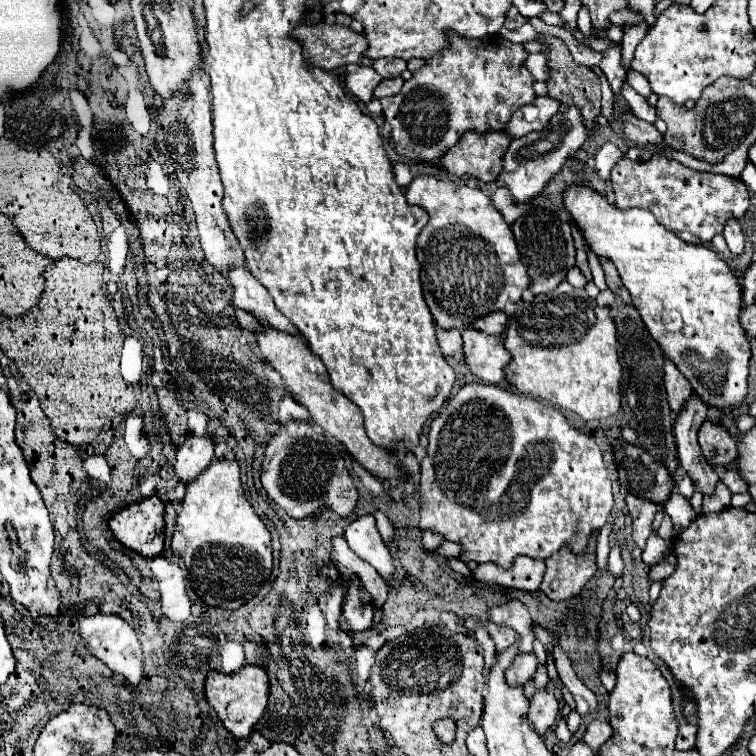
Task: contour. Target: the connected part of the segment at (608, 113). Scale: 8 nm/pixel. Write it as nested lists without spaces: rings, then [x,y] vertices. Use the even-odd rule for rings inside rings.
[[[593,66],[591,67],[591,69],[599,76],[601,82],[601,115],[605,116],[609,120],[609,122],[611,122],[614,117],[614,110],[613,93],[610,88],[609,82],[599,66]]]

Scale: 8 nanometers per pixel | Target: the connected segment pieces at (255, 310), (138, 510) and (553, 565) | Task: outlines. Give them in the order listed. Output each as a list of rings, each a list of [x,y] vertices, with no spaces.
[[[231,268],[227,280],[233,286],[233,304],[237,308],[251,312],[253,316],[265,320],[273,328],[297,334],[297,328],[293,328],[293,324],[289,324],[285,316],[281,316],[265,286],[247,268]]]
[[[153,494],[113,514],[109,530],[125,548],[155,558],[163,552],[163,512],[163,502]]]
[[[597,532],[589,538],[589,548],[583,556],[577,556],[561,548],[555,556],[547,560],[547,572],[539,586],[541,594],[545,594],[549,600],[555,600],[555,602],[563,602],[579,596],[581,588],[589,582],[589,578],[597,570],[595,536]]]

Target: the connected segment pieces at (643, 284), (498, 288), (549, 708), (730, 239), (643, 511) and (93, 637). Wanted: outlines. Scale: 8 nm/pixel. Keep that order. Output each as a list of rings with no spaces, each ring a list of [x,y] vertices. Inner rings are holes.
[[[569,186],[569,188],[565,190],[565,194],[563,194],[563,204],[565,204],[567,212],[571,214],[575,226],[579,228],[579,232],[581,232],[585,244],[589,246],[589,250],[591,250],[597,258],[605,256],[607,260],[611,260],[611,262],[615,264],[615,268],[617,268],[617,272],[619,272],[619,276],[621,276],[621,282],[623,282],[623,286],[629,290],[631,300],[633,300],[633,306],[637,308],[637,312],[639,312],[641,320],[645,322],[649,334],[653,336],[653,340],[657,340],[657,344],[661,346],[663,354],[665,354],[665,356],[677,366],[677,370],[691,382],[693,392],[695,392],[709,408],[715,408],[715,410],[719,410],[719,412],[729,412],[729,410],[739,408],[739,406],[745,402],[747,392],[749,392],[749,390],[747,390],[747,374],[749,374],[751,348],[749,348],[749,340],[747,340],[747,336],[745,336],[745,330],[743,330],[743,328],[735,328],[735,320],[739,320],[739,312],[741,312],[741,286],[739,286],[739,282],[735,280],[733,270],[731,270],[731,268],[717,256],[717,252],[713,252],[711,248],[687,244],[687,242],[683,242],[681,238],[677,238],[673,232],[665,230],[665,228],[655,220],[655,216],[653,216],[651,212],[647,212],[647,210],[637,210],[637,208],[619,210],[617,206],[609,204],[607,198],[605,198],[603,194],[599,194],[597,190],[593,190],[593,188],[587,188],[587,186]]]
[[[417,176],[404,194],[409,204],[421,206],[429,214],[429,222],[417,238],[417,260],[421,264],[423,296],[439,328],[469,328],[473,318],[495,310],[505,310],[507,304],[521,300],[521,292],[529,286],[527,268],[517,252],[511,226],[491,204],[489,196],[485,196],[479,188],[469,188],[451,180],[439,180],[435,176]]]
[[[549,690],[535,692],[529,704],[527,720],[531,722],[531,726],[539,736],[543,736],[555,724],[557,714],[559,714],[559,700],[553,696],[553,692]]]
[[[729,220],[729,222],[727,222],[723,236],[725,236],[725,242],[727,242],[729,250],[731,250],[735,256],[743,254],[745,238],[743,238],[743,232],[741,232],[741,226],[739,226],[737,220]]]
[[[629,494],[627,496],[627,510],[633,518],[633,540],[639,548],[645,548],[645,542],[651,536],[651,522],[657,514],[657,504]]]
[[[105,614],[79,618],[79,634],[81,634],[87,650],[95,658],[99,658],[103,664],[107,664],[115,674],[121,674],[133,686],[139,684],[139,680],[143,676],[141,644],[137,640],[137,634],[133,632],[133,628],[123,618],[119,618],[119,616],[105,616]]]

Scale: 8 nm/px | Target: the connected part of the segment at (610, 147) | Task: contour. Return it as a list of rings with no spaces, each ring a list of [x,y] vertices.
[[[605,142],[603,146],[601,146],[601,150],[597,152],[597,156],[595,156],[595,170],[597,170],[597,174],[603,178],[603,180],[607,180],[609,178],[609,172],[613,170],[613,166],[617,164],[617,160],[621,160],[625,154],[613,144],[613,142]]]

